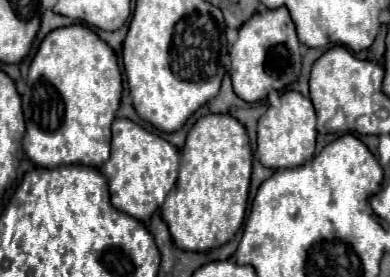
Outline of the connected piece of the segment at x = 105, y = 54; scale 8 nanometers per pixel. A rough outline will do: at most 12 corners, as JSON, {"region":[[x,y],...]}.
{"region":[[52,30],[30,68],[26,156],[44,168],[110,156],[122,96],[114,50]]}

